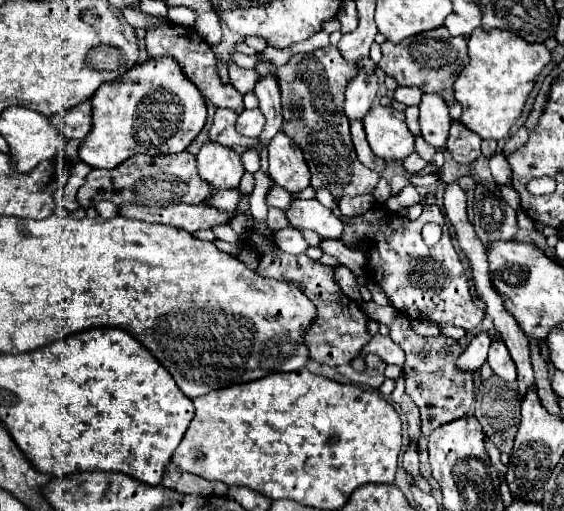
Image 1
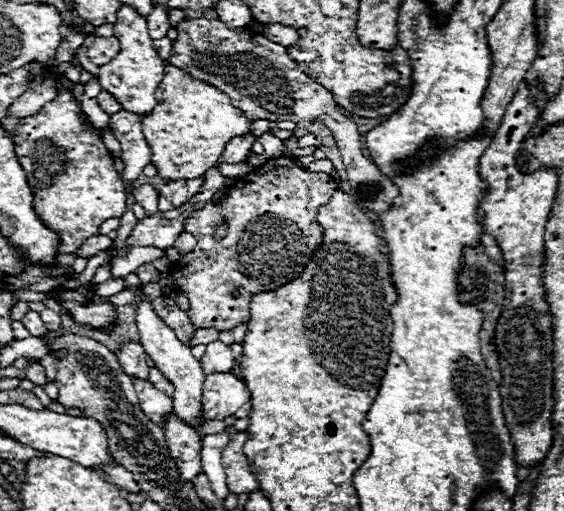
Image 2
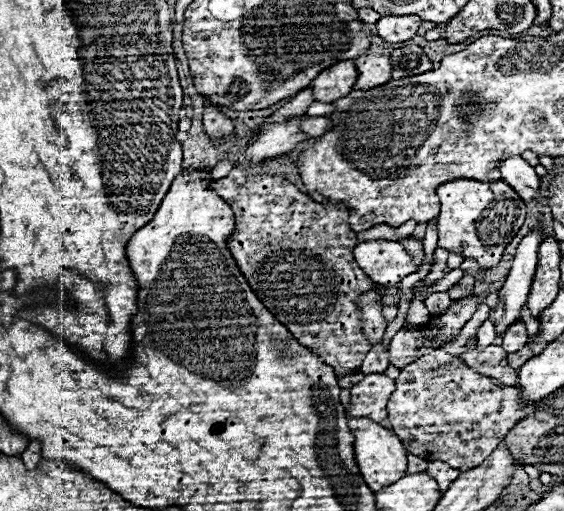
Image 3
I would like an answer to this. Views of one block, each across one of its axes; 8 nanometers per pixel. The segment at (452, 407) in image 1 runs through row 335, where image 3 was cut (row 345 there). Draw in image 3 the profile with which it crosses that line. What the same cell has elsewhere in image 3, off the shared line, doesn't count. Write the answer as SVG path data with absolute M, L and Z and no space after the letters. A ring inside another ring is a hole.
M416 326L412 330L400 330L396 332L396 336L390 342L390 364L402 368L408 366L410 362L416 360L416 348L418 344L424 342L422 340L422 330Z

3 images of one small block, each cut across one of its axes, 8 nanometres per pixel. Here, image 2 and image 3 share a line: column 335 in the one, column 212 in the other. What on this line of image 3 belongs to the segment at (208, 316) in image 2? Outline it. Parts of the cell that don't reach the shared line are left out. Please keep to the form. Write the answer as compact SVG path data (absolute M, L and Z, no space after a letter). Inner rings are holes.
M238 164L228 176L214 180L210 184L210 190L234 210L236 228L228 238L228 250L232 252L236 266L242 270L244 278L248 280L260 302L270 308L274 318L284 324L300 344L318 354L324 364L332 366L338 378L346 374L356 374L364 356L372 348L360 330L356 296L372 290L374 284L354 262L352 246L358 240L348 226L348 208L342 202L314 202L282 176L260 174L258 168L252 168L248 164Z

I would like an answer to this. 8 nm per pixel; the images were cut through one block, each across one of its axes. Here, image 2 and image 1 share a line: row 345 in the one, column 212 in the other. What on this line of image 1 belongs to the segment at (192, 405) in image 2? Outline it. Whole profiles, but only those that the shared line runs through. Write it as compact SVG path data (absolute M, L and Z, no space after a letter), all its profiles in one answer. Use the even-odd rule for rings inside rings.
M206 142L198 156L198 172L214 188L236 188L244 176L240 154L216 142Z

